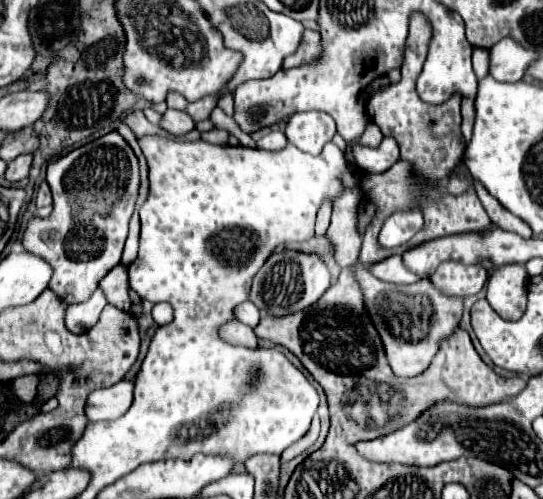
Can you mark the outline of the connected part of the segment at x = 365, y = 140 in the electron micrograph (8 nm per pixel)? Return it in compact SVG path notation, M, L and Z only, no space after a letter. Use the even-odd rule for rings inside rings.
M367 122L365 132L355 142L361 146L379 146L381 140L383 140L383 134L381 134L379 126L375 126L375 122Z

